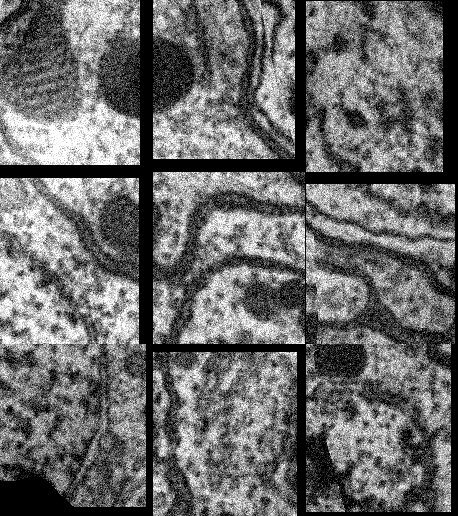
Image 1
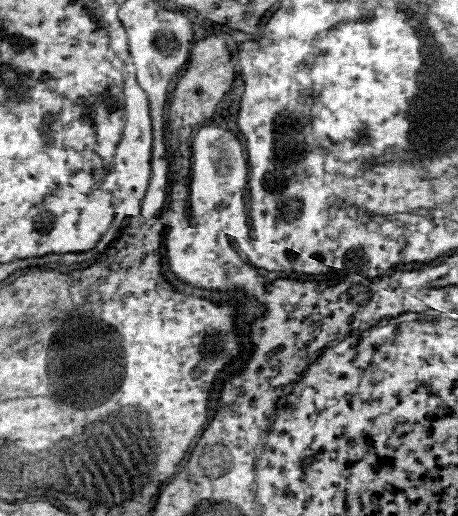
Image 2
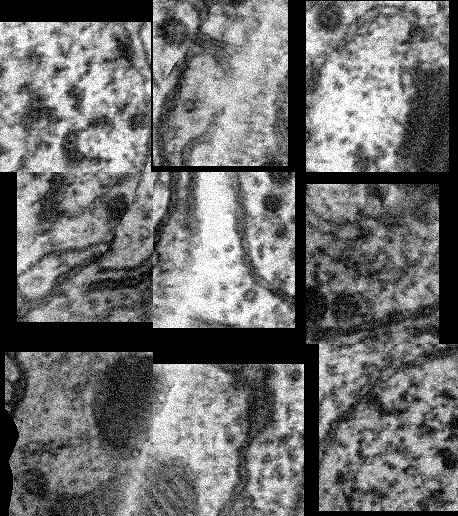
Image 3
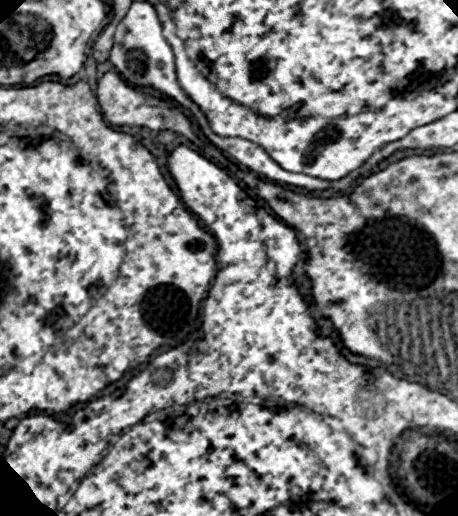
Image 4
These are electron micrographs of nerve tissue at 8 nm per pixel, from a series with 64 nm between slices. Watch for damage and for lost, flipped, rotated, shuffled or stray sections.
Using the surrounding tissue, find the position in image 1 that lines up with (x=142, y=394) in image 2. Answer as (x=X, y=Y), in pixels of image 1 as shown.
(x=96, y=124)

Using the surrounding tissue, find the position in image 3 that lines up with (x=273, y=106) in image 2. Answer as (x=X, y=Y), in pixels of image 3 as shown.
(x=259, y=135)

